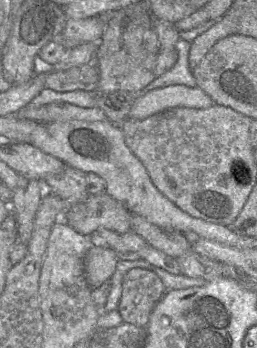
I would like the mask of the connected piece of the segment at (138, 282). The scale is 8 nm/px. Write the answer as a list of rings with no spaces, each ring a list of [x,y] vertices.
[[[140,268],[129,270],[122,280],[117,310],[123,322],[145,328],[164,290],[162,281],[155,273]]]

